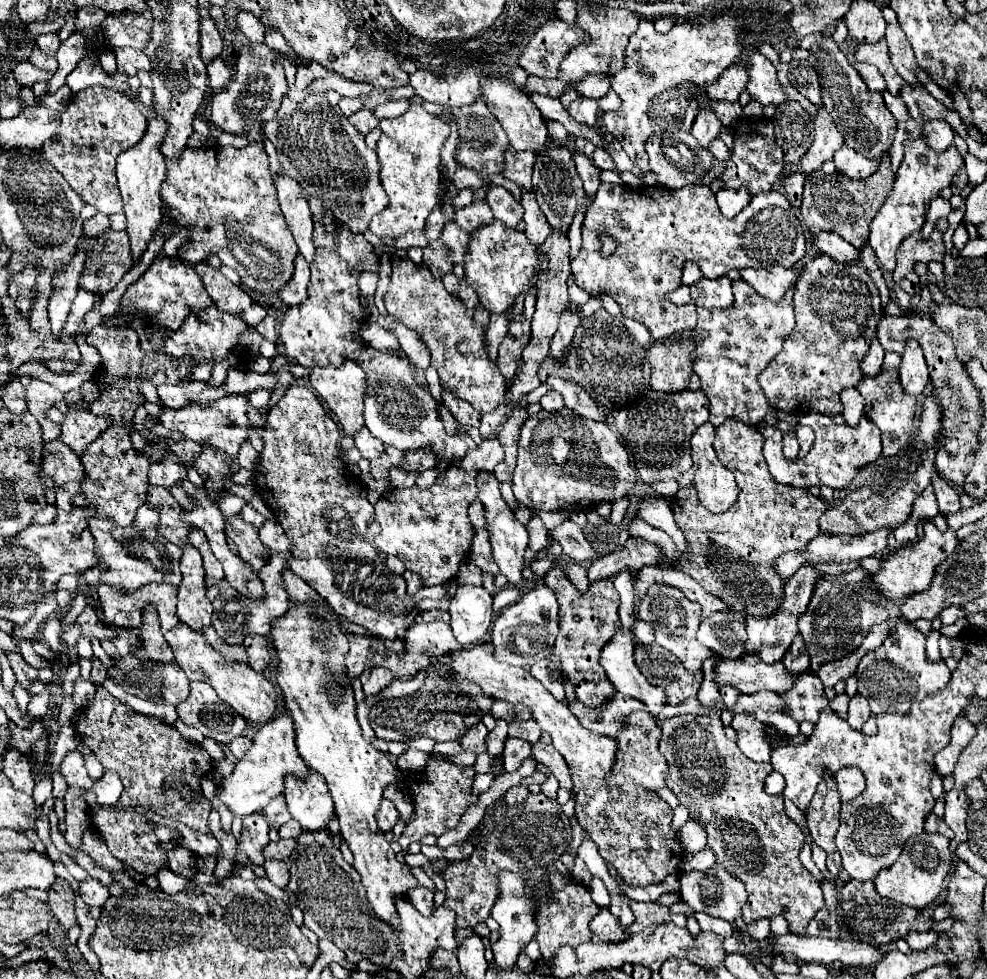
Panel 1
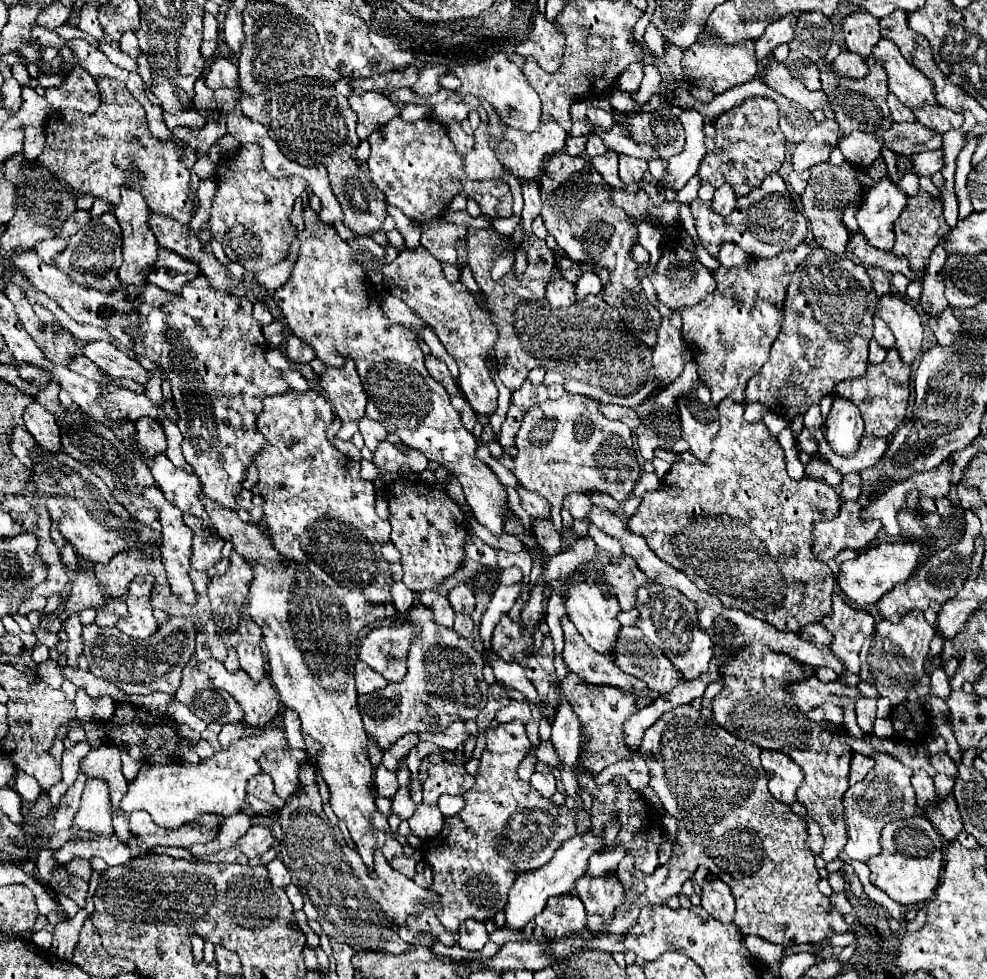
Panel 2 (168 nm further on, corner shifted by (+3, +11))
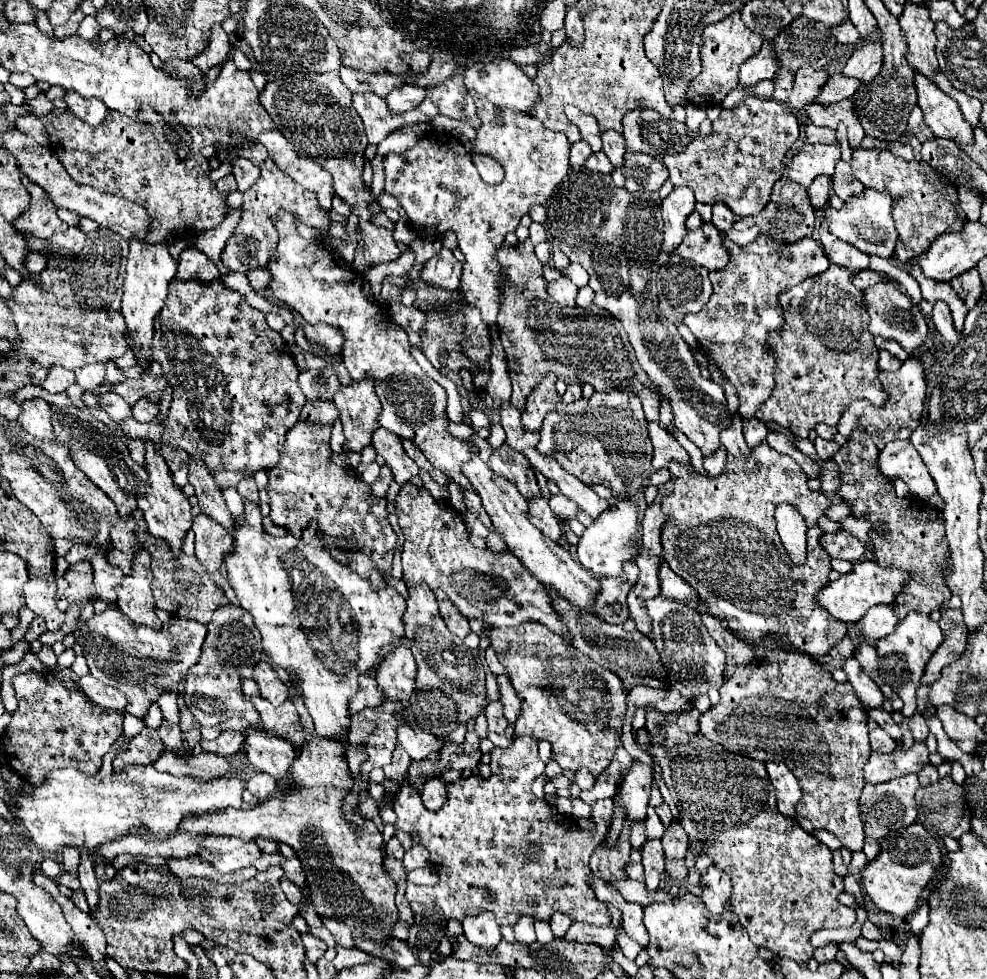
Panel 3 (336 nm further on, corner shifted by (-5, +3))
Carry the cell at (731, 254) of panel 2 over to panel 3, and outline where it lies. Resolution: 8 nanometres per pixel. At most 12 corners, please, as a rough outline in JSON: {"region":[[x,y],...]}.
{"region":[[712,223],[690,231],[676,253],[718,271],[728,265]]}

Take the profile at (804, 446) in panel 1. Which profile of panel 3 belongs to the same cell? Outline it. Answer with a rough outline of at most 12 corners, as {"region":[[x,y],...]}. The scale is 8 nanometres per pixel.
{"region":[[816,437],[814,447],[822,461],[840,449],[836,441]]}

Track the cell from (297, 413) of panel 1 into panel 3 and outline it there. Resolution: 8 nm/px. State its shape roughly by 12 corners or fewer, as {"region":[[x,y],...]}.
{"region":[[298,421],[268,471],[270,519],[310,519],[376,587],[392,571],[386,499],[330,461],[332,427]]}

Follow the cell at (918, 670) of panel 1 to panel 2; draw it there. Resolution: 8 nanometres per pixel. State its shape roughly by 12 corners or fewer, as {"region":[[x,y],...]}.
{"region":[[920,611],[880,619],[860,679],[900,705],[922,679],[934,627]]}

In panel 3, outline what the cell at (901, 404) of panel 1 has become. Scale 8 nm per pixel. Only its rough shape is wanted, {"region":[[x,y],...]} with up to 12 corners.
{"region":[[922,363],[880,371],[884,407],[854,401],[838,423],[846,439],[864,429],[878,449],[910,439],[926,401]]}

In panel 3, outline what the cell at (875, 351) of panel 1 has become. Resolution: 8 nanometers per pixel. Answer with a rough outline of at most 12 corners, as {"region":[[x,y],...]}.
{"region":[[880,351],[878,367],[882,371],[896,371],[902,365],[888,351]]}

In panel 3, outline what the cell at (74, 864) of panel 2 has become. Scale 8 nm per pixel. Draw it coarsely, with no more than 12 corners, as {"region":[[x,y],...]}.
{"region":[[62,849],[62,865],[68,873],[78,871],[78,849]]}

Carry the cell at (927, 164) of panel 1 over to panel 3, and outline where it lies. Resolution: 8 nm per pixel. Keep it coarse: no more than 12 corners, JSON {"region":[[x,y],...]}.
{"region":[[864,189],[826,209],[828,231],[890,259],[892,197]]}

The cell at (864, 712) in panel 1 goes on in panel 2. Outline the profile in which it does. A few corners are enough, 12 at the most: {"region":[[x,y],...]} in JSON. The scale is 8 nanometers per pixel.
{"region":[[874,697],[856,699],[856,721],[862,731],[872,733],[876,719]]}

